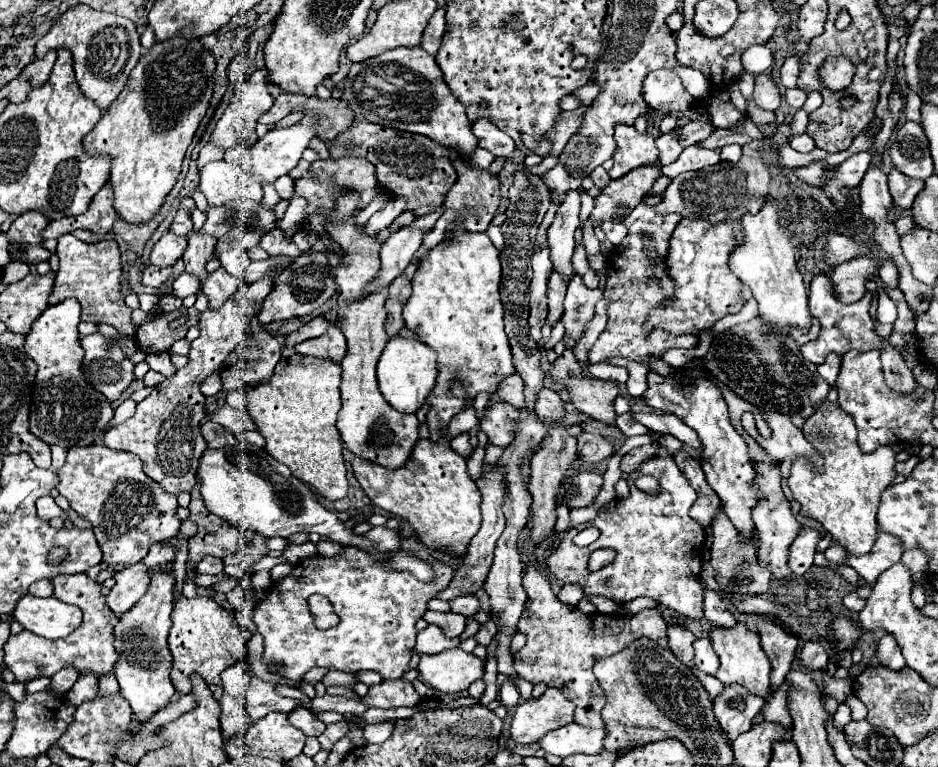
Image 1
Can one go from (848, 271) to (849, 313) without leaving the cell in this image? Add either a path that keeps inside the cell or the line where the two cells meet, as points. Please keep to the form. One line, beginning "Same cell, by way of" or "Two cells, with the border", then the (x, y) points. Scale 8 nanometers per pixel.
Two cells, with the border (825, 271), (830, 276), (831, 284), (839, 300), (847, 304), (855, 303), (868, 293)

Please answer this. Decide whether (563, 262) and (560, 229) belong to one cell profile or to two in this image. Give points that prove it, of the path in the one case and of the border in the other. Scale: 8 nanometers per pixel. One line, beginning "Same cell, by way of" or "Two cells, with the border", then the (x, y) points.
Same cell, by way of (559, 246)

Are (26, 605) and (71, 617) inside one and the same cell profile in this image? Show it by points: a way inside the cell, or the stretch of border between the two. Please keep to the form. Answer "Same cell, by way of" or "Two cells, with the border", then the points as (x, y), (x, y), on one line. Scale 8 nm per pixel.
Same cell, by way of (57, 606)

